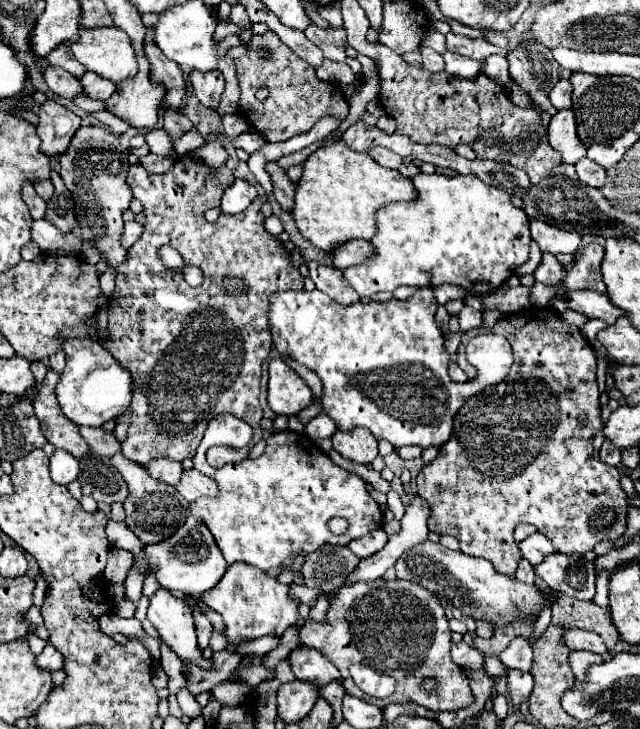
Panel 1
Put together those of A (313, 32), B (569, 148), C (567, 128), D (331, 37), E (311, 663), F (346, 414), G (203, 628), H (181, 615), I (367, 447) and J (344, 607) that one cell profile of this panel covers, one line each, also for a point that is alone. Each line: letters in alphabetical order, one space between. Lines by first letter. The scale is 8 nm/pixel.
A D
B C
E
F
G
H
I
J

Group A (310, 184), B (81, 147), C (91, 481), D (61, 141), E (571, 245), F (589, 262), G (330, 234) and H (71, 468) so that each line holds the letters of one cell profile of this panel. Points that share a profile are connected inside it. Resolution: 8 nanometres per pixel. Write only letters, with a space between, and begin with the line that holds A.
A G
B
C
D
E
F
H

